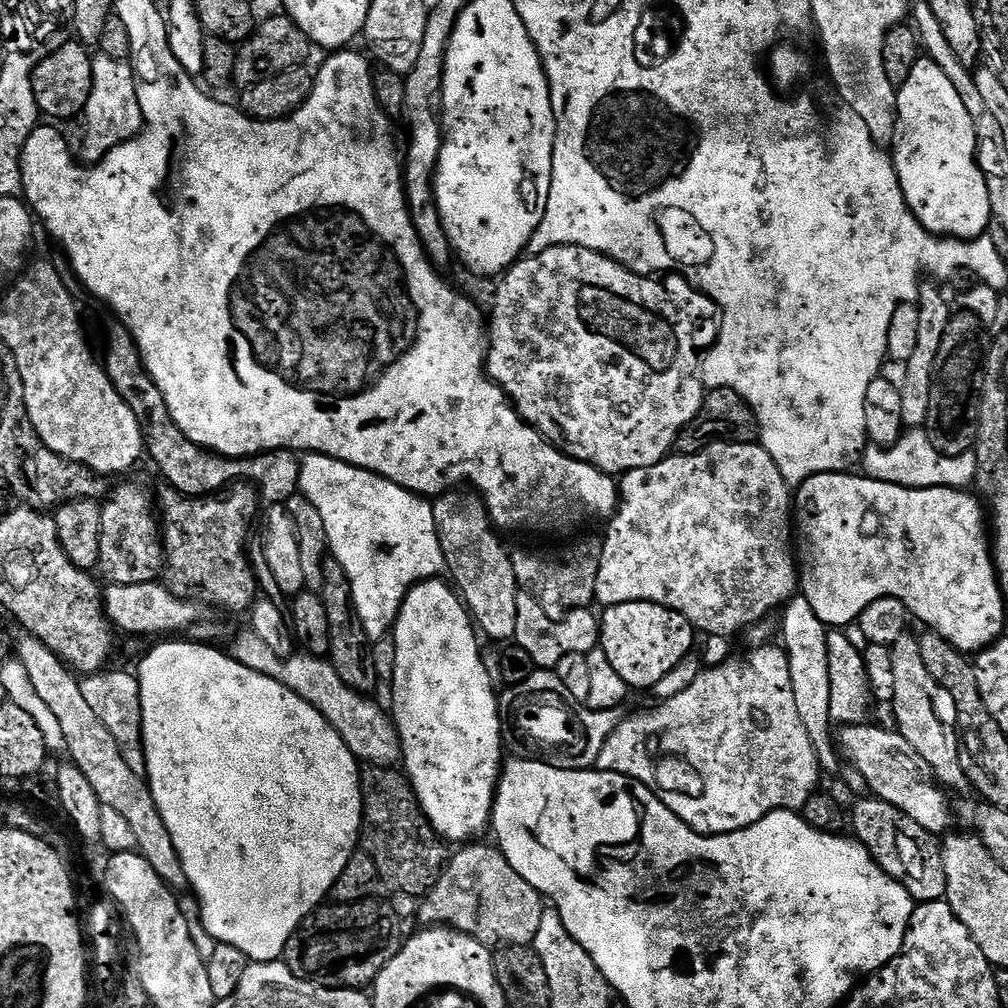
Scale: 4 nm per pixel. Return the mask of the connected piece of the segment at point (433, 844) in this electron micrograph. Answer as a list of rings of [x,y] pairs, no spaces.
[[[365,767],[360,773],[360,788],[364,792],[364,824],[360,828],[360,844],[362,851],[374,858],[374,866],[378,866],[378,874],[385,885],[389,884],[396,892],[404,896],[423,898],[436,885],[438,878],[444,873],[444,867],[450,859],[449,845],[443,836],[436,833],[430,822],[420,809],[418,798],[414,794],[408,777],[396,768]]]

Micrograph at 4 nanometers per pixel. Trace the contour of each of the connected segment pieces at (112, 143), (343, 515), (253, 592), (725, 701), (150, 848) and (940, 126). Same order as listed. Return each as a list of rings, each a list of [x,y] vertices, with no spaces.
[[[101,54],[92,56],[92,93],[82,113],[82,120],[96,124],[96,128],[85,134],[80,152],[78,148],[79,159],[88,166],[97,164],[106,158],[106,154],[110,154],[110,150],[139,136],[144,119],[136,93],[136,75],[132,73],[128,60],[115,60]]]
[[[308,454],[300,460],[299,491],[322,514],[322,526],[326,526],[328,551],[346,570],[350,582],[352,604],[364,627],[369,641],[375,642],[393,631],[400,616],[400,607],[410,589],[423,580],[435,580],[445,575],[448,563],[442,554],[438,530],[434,526],[434,510],[425,497],[415,496],[410,490],[390,482],[384,476],[376,476],[364,468],[355,468],[329,456]]]
[[[236,482],[213,495],[205,496],[203,498],[189,498],[183,496],[181,492],[176,492],[167,486],[161,488],[160,496],[158,492],[158,520],[162,525],[162,543],[166,561],[166,567],[163,569],[162,576],[166,581],[166,586],[175,594],[175,596],[182,598],[183,600],[190,600],[201,606],[207,606],[207,604],[209,604],[212,608],[225,608],[228,612],[247,613],[258,599],[257,582],[252,573],[252,566],[249,562],[249,553],[246,551],[246,545],[244,546],[244,543],[248,540],[248,527],[251,526],[252,519],[256,516],[256,511],[258,511],[259,508],[262,508],[261,501],[258,499],[257,489],[253,487],[251,483]]]
[[[769,642],[756,646],[741,660],[705,667],[682,694],[657,703],[657,708],[649,712],[625,715],[610,738],[606,738],[595,762],[595,771],[622,774],[645,784],[686,826],[703,836],[737,832],[771,812],[803,809],[804,803],[817,795],[822,773],[810,734],[806,734],[806,726],[802,726],[802,718],[798,718],[798,706],[794,706],[788,655],[783,647],[774,645]]]
[[[20,634],[20,637],[14,640],[14,656],[26,666],[31,685],[42,701],[46,702],[51,713],[58,718],[68,747],[67,759],[75,764],[78,770],[82,770],[82,774],[86,774],[86,782],[94,786],[94,794],[98,794],[101,805],[110,806],[126,818],[137,843],[135,851],[139,852],[142,858],[146,858],[146,862],[150,862],[154,874],[158,874],[158,878],[162,878],[164,885],[174,893],[185,891],[188,888],[188,879],[182,870],[178,852],[174,850],[170,832],[166,830],[166,824],[158,814],[145,777],[134,774],[134,770],[126,766],[126,758],[122,758],[118,742],[114,742],[110,730],[102,726],[98,714],[94,714],[94,709],[86,702],[86,697],[80,689],[80,680],[72,669],[61,662],[38,638],[27,634]]]
[[[920,59],[914,70],[910,70],[910,78],[899,85],[896,93],[896,135],[894,163],[898,182],[917,222],[934,236],[954,240],[974,240],[985,235],[993,219],[990,190],[986,190],[986,178],[976,161],[974,122],[950,78],[946,78],[946,74],[942,74],[942,70],[938,70],[936,63],[930,59]]]

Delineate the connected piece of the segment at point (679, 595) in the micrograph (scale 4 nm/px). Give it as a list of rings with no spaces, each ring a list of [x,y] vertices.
[[[712,442],[707,446],[701,447],[699,450],[692,453],[691,456],[681,456],[679,454],[669,454],[664,457],[662,462],[658,462],[654,466],[649,468],[643,468],[642,470],[630,470],[623,473],[619,477],[618,487],[620,490],[620,502],[616,510],[615,516],[611,517],[610,523],[607,525],[608,533],[604,536],[604,549],[598,552],[600,557],[600,565],[598,566],[598,578],[596,579],[596,599],[597,605],[604,608],[613,608],[619,604],[625,604],[626,602],[650,602],[651,604],[657,604],[658,606],[666,606],[670,610],[674,610],[678,614],[682,614],[682,618],[686,618],[696,629],[697,633],[704,634],[709,632],[712,636],[732,636],[735,632],[743,633],[745,630],[752,627],[753,624],[759,624],[769,619],[768,615],[772,611],[783,609],[784,605],[797,595],[798,592],[798,557],[794,551],[794,492],[793,489],[786,482],[786,478],[782,478],[782,470],[778,470],[778,466],[774,466],[774,458],[770,458],[770,454],[767,450],[761,446],[758,442],[749,442],[746,444],[734,444],[731,442]]]

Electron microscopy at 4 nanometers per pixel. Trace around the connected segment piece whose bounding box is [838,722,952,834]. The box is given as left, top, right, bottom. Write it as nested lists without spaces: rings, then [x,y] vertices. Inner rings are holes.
[[[872,722],[841,727],[838,748],[843,759],[847,763],[849,760],[854,771],[862,774],[867,791],[875,799],[890,802],[890,806],[902,810],[902,814],[930,833],[947,833],[951,829],[948,827],[952,824],[952,808],[944,797],[945,789],[938,783],[932,768],[923,761],[922,754],[918,754],[900,732],[888,728],[875,728]]]

